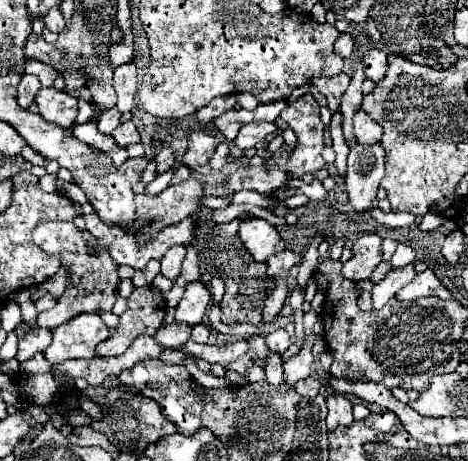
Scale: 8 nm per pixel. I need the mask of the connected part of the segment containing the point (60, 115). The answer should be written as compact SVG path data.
M53 86L41 88L35 96L35 104L39 106L39 114L45 118L45 122L53 122L61 128L71 128L77 116L77 98Z

